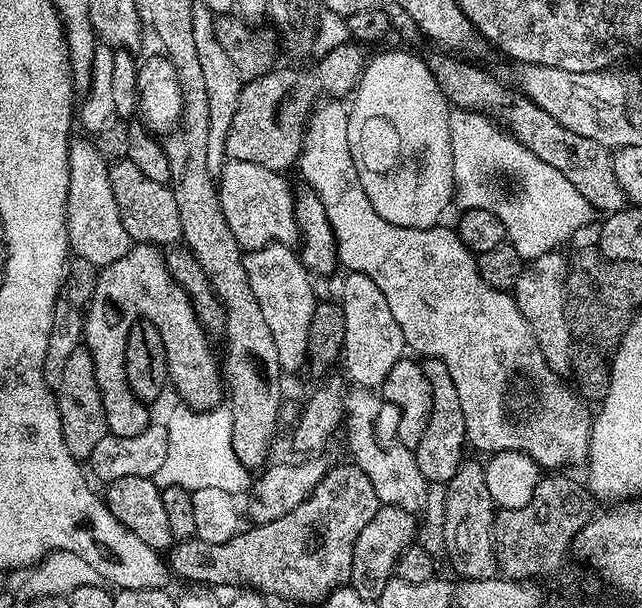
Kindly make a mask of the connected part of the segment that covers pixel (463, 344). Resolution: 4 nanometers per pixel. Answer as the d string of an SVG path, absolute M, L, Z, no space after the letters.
M324 98L313 107L298 161L298 169L311 191L318 194L330 218L336 234L339 263L343 267L345 264L348 272L366 274L366 278L382 290L390 312L402 330L405 345L411 351L413 348L417 357L433 356L446 362L462 402L462 418L466 418L466 434L471 447L483 454L521 452L534 458L544 470L568 470L571 464L583 465L588 459L594 419L593 413L588 413L589 405L569 385L568 389L560 381L563 380L561 373L550 370L522 310L518 310L515 295L482 282L476 256L451 227L394 226L370 206L370 198L366 198L366 190L362 190L362 178L358 178L358 166L354 166L350 154L348 110L349 105L340 98Z

